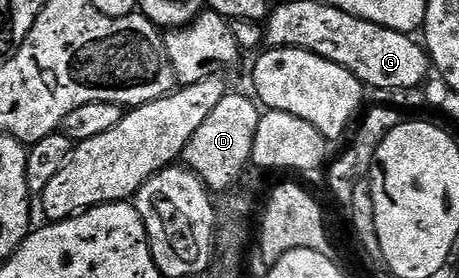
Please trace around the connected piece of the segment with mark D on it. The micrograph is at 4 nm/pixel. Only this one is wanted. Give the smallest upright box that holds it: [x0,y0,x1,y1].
[182,90,261,193]

